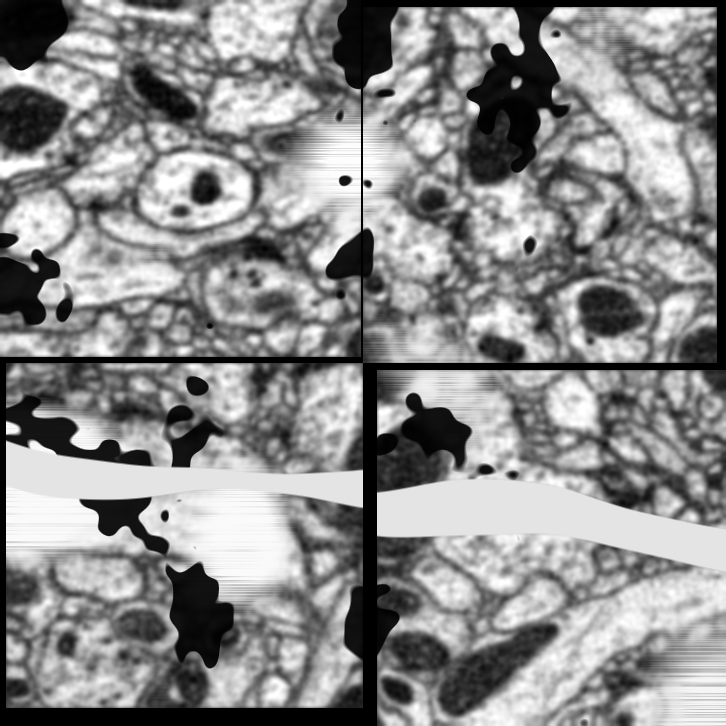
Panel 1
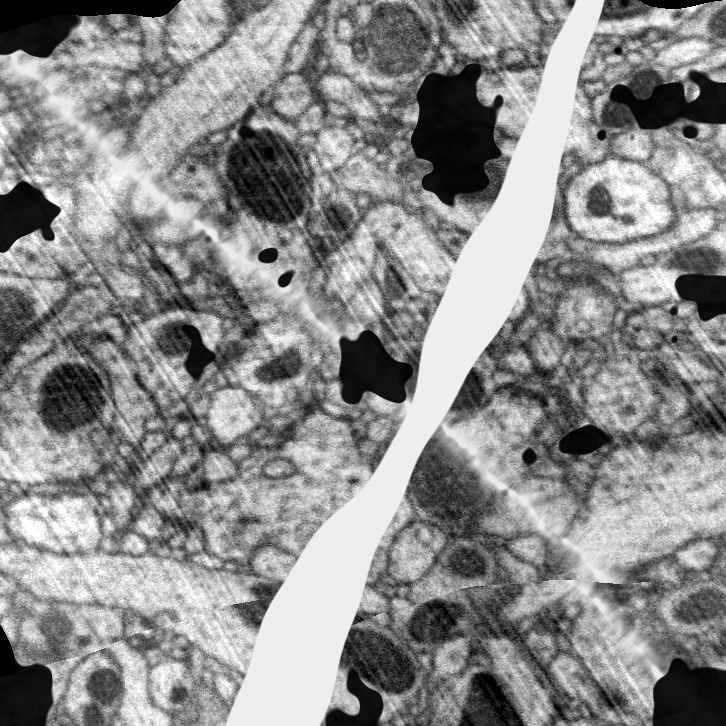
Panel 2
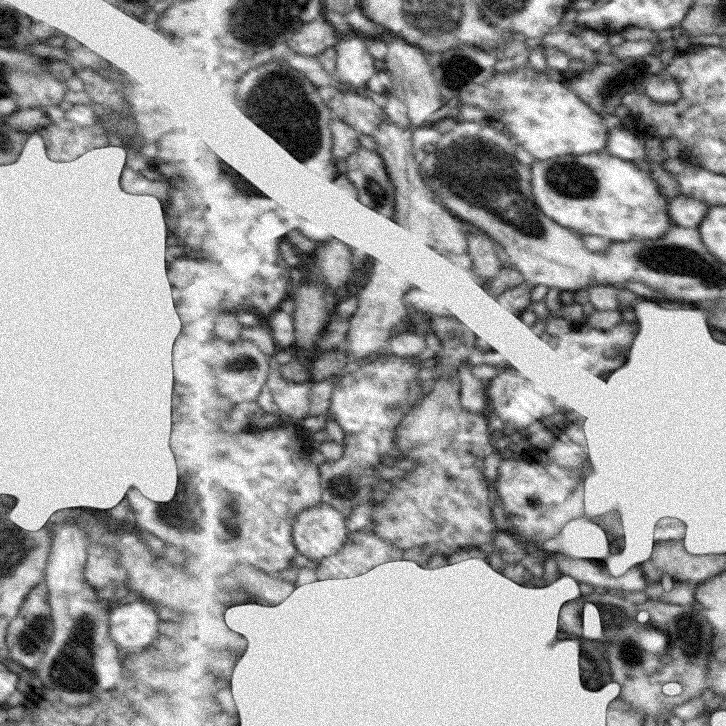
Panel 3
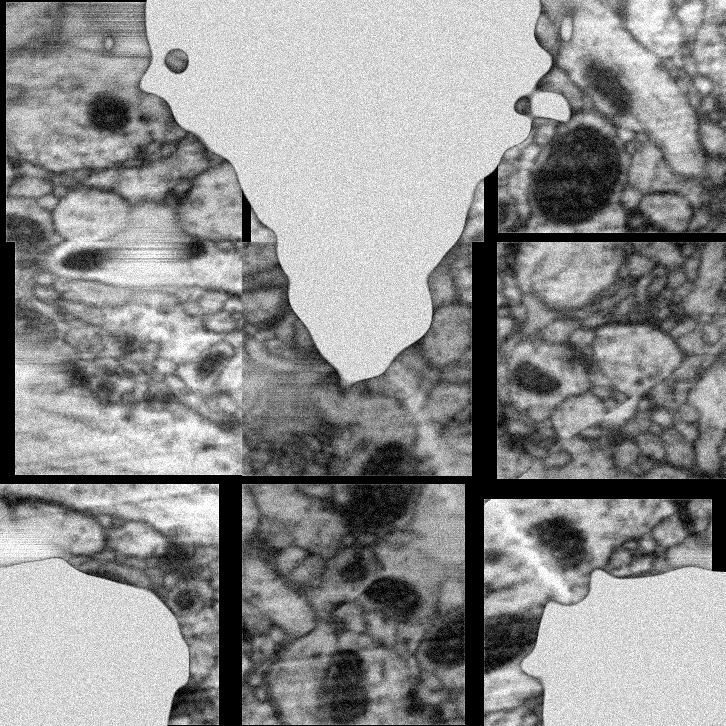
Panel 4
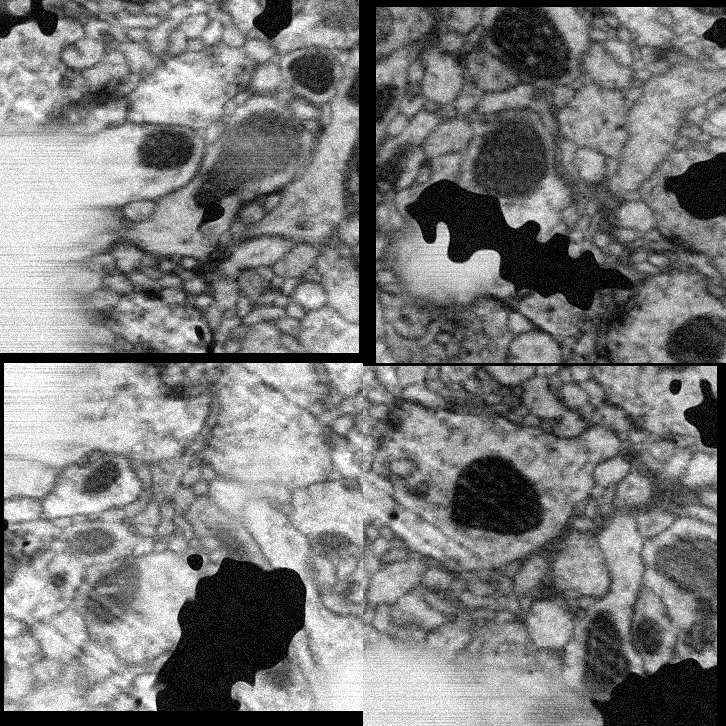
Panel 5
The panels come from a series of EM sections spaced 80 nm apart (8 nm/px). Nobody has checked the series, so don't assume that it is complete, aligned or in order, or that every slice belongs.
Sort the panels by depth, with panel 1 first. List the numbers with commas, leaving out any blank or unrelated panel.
1, 2, 4, 3, 5

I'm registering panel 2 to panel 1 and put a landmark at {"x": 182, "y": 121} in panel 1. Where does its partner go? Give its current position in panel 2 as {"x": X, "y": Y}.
{"x": 611, "y": 129}

